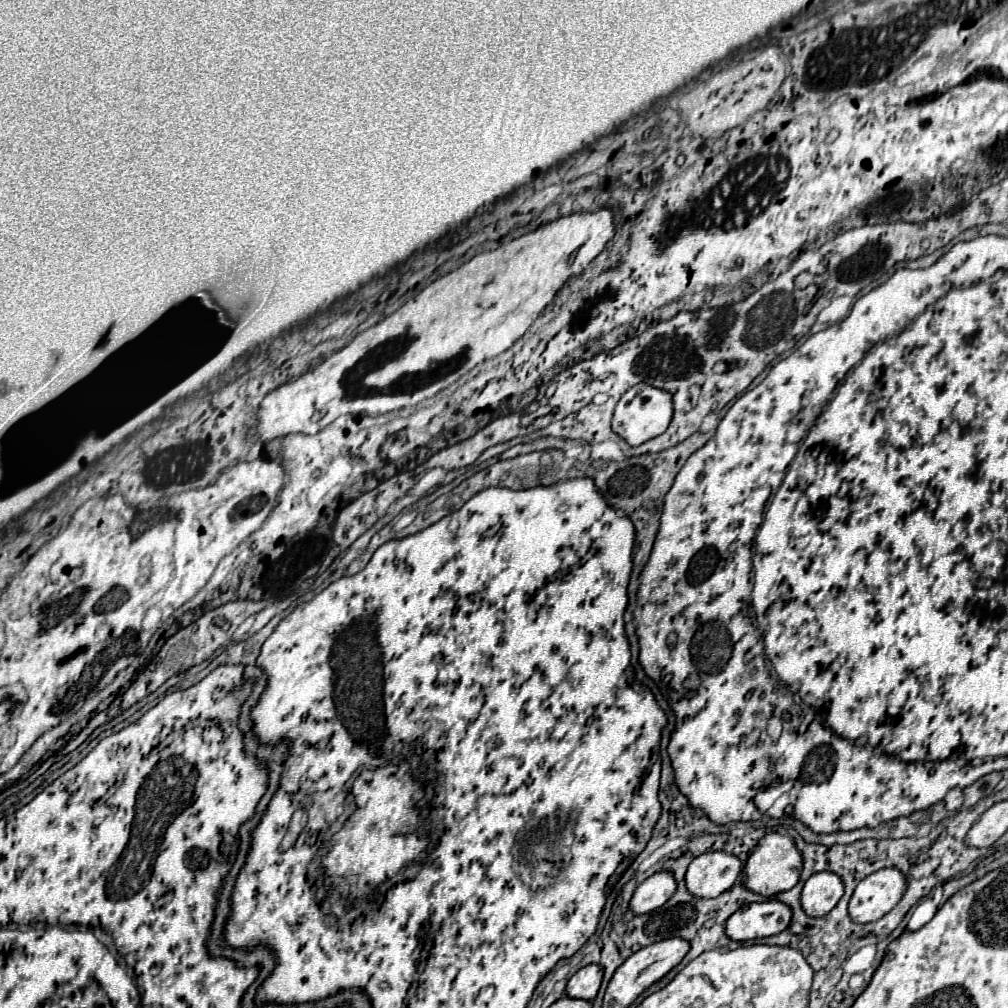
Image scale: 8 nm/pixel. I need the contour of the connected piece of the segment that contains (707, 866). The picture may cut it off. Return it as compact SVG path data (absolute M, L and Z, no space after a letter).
M724 851L696 857L686 871L686 887L696 897L718 897L728 891L742 873L742 861Z

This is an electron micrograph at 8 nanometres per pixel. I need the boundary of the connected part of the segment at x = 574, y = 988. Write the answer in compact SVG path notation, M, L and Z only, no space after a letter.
M586 965L570 977L570 981L566 985L566 993L568 993L568 997L574 997L574 999L592 1001L600 989L600 983L602 983L602 967Z

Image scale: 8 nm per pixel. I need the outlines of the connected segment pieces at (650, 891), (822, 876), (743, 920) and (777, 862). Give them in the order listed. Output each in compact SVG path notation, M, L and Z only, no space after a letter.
M658 871L638 885L630 901L630 911L634 915L654 911L662 907L674 895L674 891L676 891L674 875L670 871Z
M822 871L812 875L802 889L802 909L810 917L824 917L844 895L844 883L836 873Z
M782 901L748 903L726 921L726 935L734 941L762 939L786 931L790 921L792 909Z
M770 833L770 835L760 839L754 853L746 861L746 865L744 865L744 885L758 895L772 897L776 893L792 889L798 883L800 873L802 873L802 855L796 849L796 845L792 843L792 839L786 837L786 835L780 835L780 833Z

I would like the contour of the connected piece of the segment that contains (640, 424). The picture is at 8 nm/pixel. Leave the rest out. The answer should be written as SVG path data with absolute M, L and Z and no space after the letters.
M638 383L630 387L618 401L612 419L612 431L618 433L628 445L642 445L652 437L662 435L672 419L672 395L668 391L660 391L648 383Z

